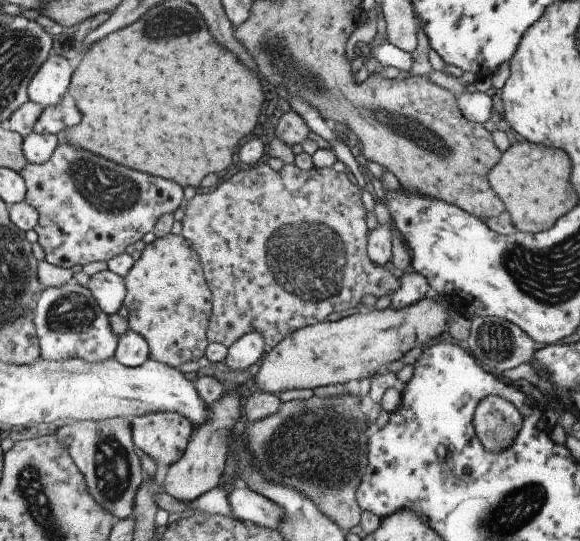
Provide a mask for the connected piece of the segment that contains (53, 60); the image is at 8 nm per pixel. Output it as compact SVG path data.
M49 55L45 62L41 63L41 66L37 69L37 72L31 77L29 84L26 88L26 93L29 101L40 104L42 108L57 104L62 101L62 98L68 92L68 86L70 83L70 76L72 75L73 67L70 65L70 61L59 55Z

